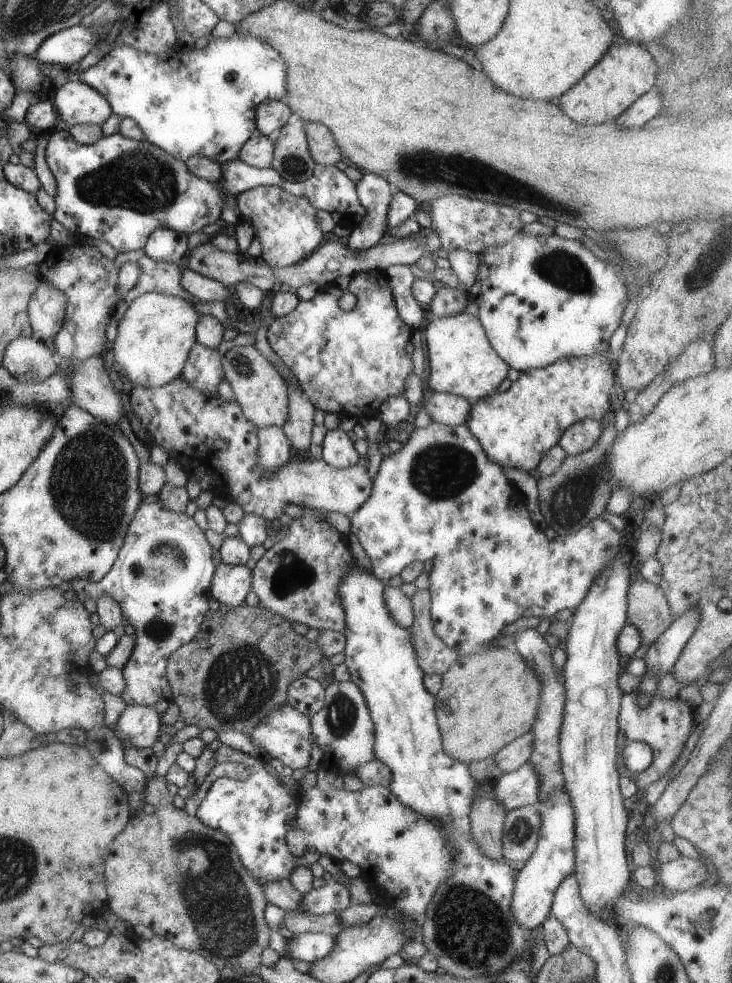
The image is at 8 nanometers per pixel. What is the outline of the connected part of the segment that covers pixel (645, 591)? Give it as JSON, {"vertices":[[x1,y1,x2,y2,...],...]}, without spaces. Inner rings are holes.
{"vertices":[[647,581,628,586,626,620,638,630,642,646,648,647,673,619,661,587]]}

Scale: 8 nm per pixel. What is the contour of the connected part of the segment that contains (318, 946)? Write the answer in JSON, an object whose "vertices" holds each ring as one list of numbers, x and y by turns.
{"vertices":[[299,933,289,939,286,954,296,961,312,963,329,952,333,941,334,937,323,933]]}

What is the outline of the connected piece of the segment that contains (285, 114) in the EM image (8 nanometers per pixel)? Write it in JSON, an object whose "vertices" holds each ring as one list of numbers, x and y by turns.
{"vertices":[[262,100,254,106,256,129,264,135,273,136,286,122,292,112,281,100]]}

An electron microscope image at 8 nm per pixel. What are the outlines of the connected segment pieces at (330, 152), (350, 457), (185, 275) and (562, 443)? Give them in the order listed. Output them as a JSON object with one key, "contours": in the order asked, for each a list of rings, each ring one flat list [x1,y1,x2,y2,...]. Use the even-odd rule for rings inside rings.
{"contours":[[[304,121,304,133,311,158,317,165,334,165,341,158,331,131,321,122]],[[338,428,325,431,321,445,321,456,325,463,336,469,362,462,362,458,353,449,353,442,349,436]],[[187,267,180,272,180,285,186,290,193,300,204,300,212,302,215,300,229,300,226,286,217,282,215,279,197,274,197,272,189,270]],[[585,417,570,424,560,436,558,445,567,455,578,455,591,448,602,433,599,419]]]}

